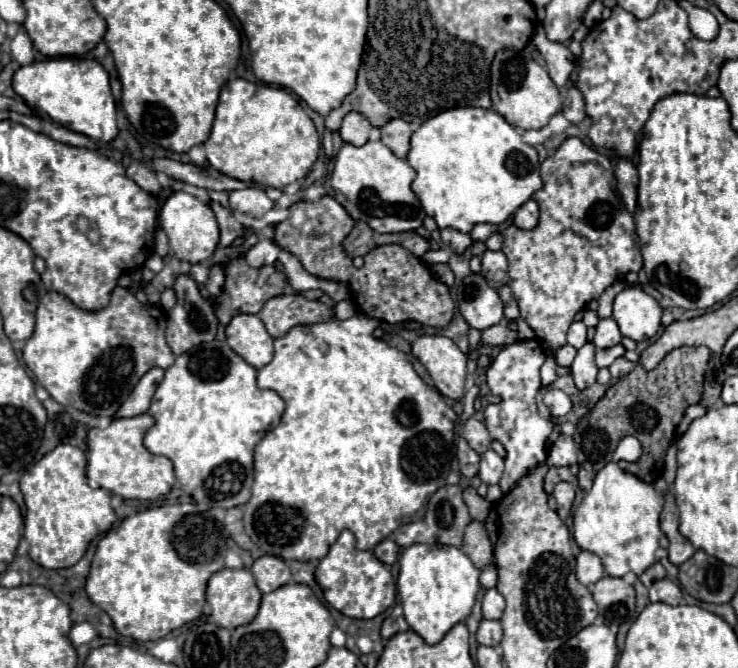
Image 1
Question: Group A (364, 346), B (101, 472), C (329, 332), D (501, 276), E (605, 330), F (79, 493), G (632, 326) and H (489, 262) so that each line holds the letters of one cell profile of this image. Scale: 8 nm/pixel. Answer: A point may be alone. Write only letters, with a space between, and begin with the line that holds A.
A C
B
D H
E
F
G

